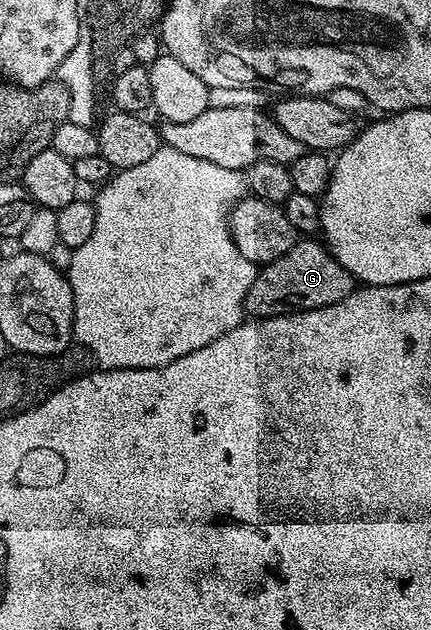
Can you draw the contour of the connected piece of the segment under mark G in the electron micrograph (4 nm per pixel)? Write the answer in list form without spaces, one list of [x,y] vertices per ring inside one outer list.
[[[301,238],[275,262],[260,265],[251,290],[247,290],[245,311],[250,317],[284,316],[287,312],[306,312],[312,308],[343,302],[355,290],[351,273],[343,270],[329,249],[317,238]]]

